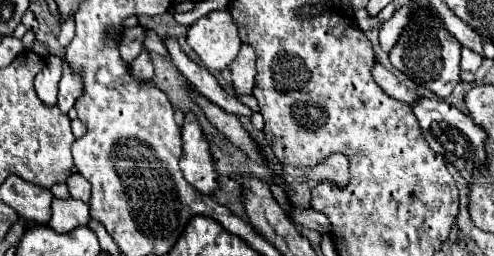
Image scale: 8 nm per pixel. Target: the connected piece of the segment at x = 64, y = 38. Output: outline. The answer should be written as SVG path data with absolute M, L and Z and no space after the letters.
M74 17L66 20L63 22L64 24L61 25L61 32L58 36L58 41L61 45L66 47L70 45L74 36L75 36L75 20Z

